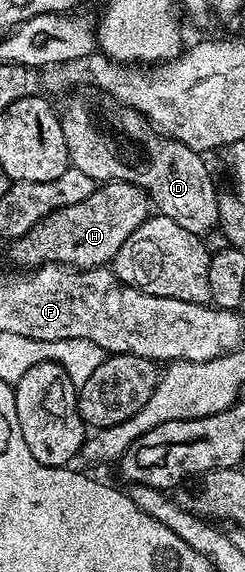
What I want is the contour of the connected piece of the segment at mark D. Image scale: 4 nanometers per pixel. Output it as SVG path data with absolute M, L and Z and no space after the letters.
M74 102L67 108L66 114L61 115L64 128L64 140L68 144L68 156L70 166L75 170L84 172L96 184L104 182L127 182L136 184L145 190L150 197L153 209L157 213L168 216L168 220L176 220L180 228L199 236L206 236L218 225L218 200L220 190L214 187L214 178L206 167L206 158L197 154L195 150L189 150L184 144L180 144L174 138L168 138L160 130L154 129L150 121L143 114L129 108L119 109L118 119L111 124L110 130L102 130L100 123L94 119L94 114L82 102Z

